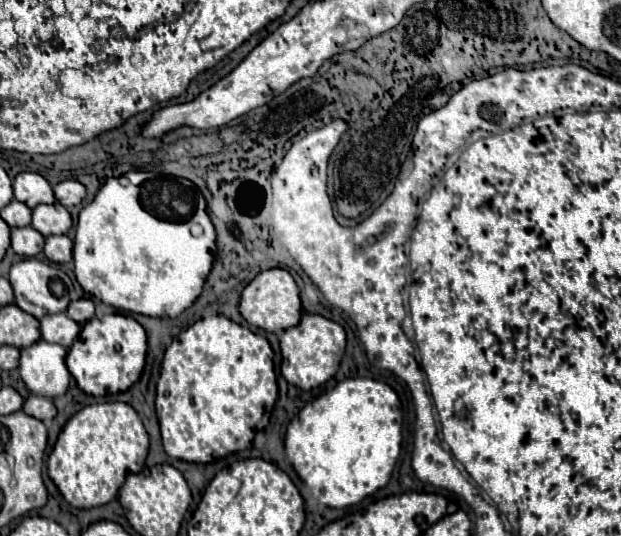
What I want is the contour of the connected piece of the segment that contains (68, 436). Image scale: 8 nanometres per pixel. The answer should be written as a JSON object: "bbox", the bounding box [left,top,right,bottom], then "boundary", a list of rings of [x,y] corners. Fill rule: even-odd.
{"bbox":[47,402,149,508],"boundary":[[[125,402],[91,404],[69,418],[47,460],[47,470],[63,498],[75,508],[111,502],[129,474],[137,474],[147,458],[149,435],[137,412]]]}

